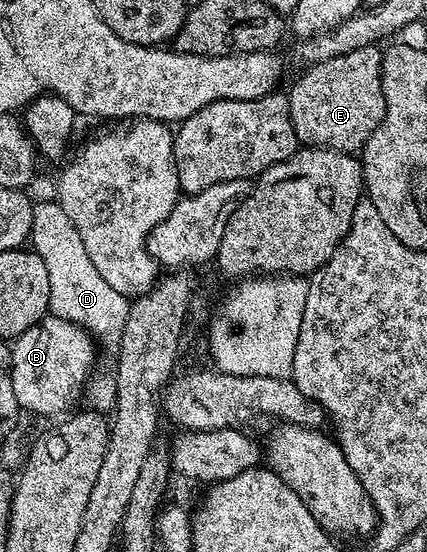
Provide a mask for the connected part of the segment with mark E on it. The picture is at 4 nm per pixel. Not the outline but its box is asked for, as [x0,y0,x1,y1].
[288,44,386,151]

